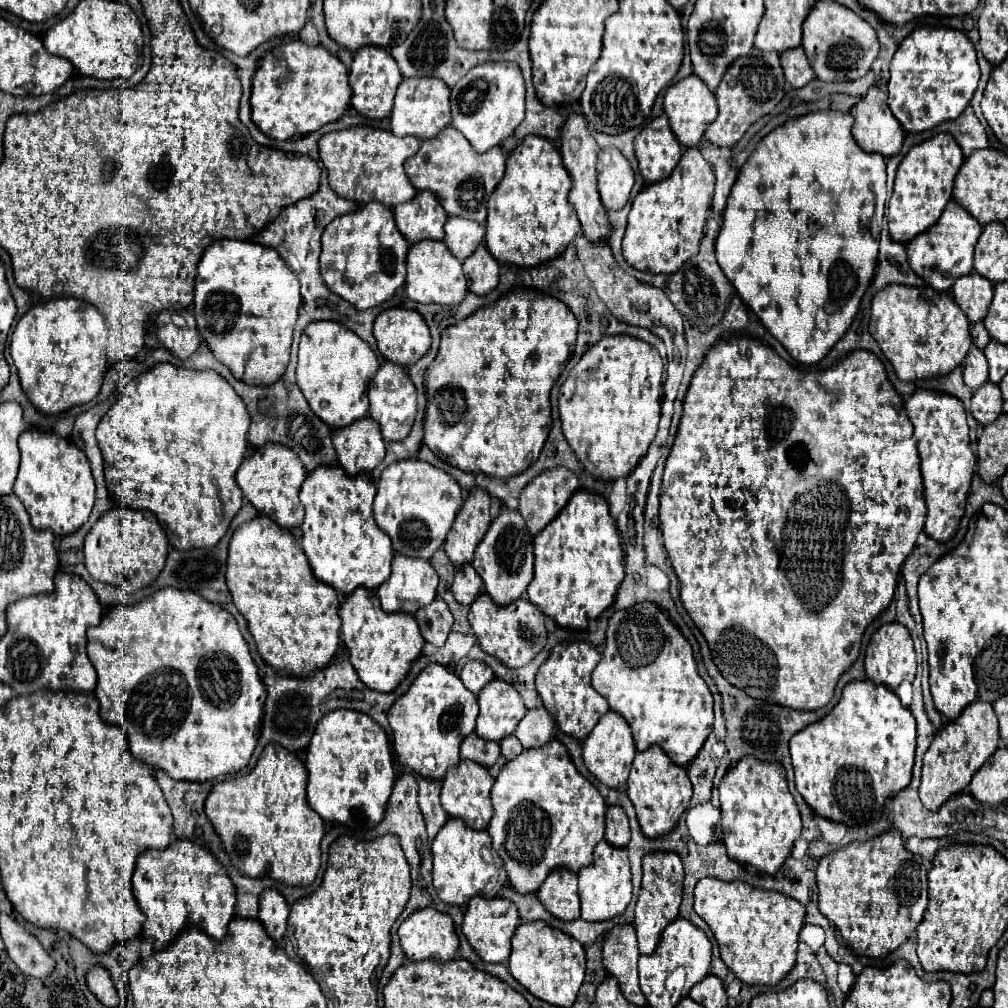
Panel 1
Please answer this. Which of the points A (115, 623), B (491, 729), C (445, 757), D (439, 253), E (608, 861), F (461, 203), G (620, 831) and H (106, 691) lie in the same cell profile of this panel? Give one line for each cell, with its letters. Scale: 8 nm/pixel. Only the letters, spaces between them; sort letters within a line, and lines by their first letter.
A H
B
C
D
E
F
G

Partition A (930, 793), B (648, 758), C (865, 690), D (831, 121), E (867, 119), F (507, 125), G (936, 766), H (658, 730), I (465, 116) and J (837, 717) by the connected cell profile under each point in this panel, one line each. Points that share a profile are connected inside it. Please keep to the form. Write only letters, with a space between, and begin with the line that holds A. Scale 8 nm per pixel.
A G
B
C J
D
E
F I
H

